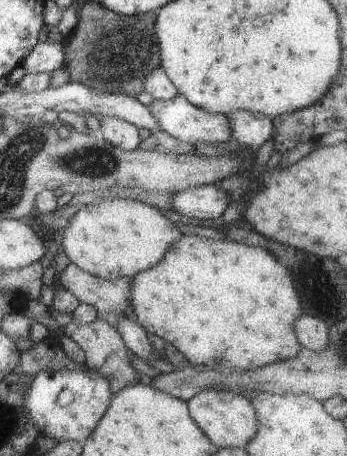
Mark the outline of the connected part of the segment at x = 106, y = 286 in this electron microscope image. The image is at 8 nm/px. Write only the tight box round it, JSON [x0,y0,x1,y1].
[55,263,132,326]

